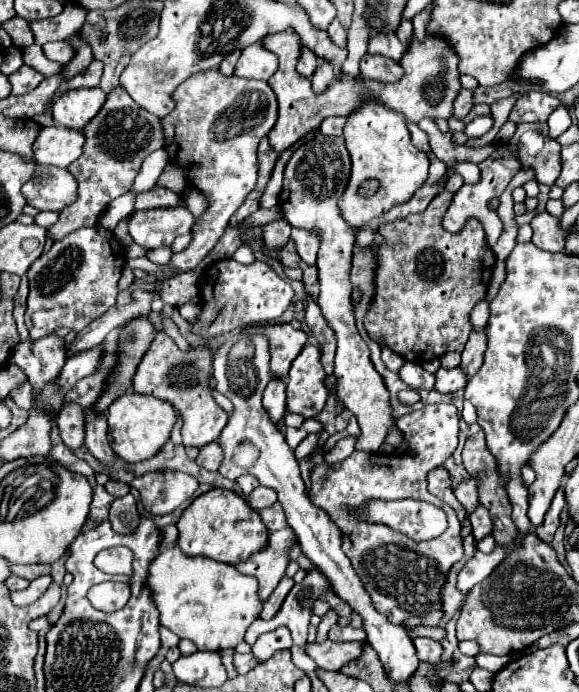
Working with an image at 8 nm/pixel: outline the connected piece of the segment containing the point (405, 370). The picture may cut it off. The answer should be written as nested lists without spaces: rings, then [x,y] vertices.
[[[405,361],[399,371],[399,375],[411,388],[434,389],[434,374],[424,370],[419,362]]]

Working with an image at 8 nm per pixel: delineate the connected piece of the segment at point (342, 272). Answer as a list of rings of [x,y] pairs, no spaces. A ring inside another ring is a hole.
[[[316,134],[312,140],[304,142],[284,168],[284,190],[280,194],[280,208],[284,210],[284,218],[292,226],[320,230],[322,246],[318,252],[318,272],[320,272],[320,296],[318,306],[322,308],[324,318],[328,320],[328,326],[336,332],[338,338],[338,350],[334,358],[334,378],[336,378],[336,396],[344,406],[356,416],[358,426],[362,434],[356,440],[356,450],[364,452],[378,452],[380,444],[386,440],[388,432],[396,428],[396,418],[392,416],[392,404],[390,404],[390,392],[382,380],[382,376],[376,372],[370,350],[362,336],[358,334],[356,320],[352,316],[352,304],[350,304],[350,256],[352,256],[352,244],[354,244],[354,232],[348,228],[348,222],[340,218],[340,210],[336,202],[340,200],[340,194],[344,192],[344,186],[348,184],[350,174],[350,156],[344,146],[344,140],[340,136],[324,136]]]

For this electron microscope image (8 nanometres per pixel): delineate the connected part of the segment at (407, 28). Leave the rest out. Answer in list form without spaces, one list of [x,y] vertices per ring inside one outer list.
[[[402,18],[402,20],[400,20],[400,26],[398,26],[398,30],[396,30],[396,36],[400,38],[400,42],[402,42],[404,46],[408,46],[408,44],[412,42],[412,22],[406,20],[406,18]]]

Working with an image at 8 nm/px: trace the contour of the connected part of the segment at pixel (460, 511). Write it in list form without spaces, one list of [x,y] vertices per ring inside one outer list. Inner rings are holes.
[[[438,466],[436,470],[430,470],[430,474],[428,474],[428,490],[430,490],[434,496],[442,498],[446,504],[450,504],[450,506],[456,510],[456,514],[458,514],[460,520],[466,518],[464,506],[460,506],[460,502],[456,500],[454,492],[452,492],[450,476],[448,476],[448,472],[446,472],[442,466]]]

